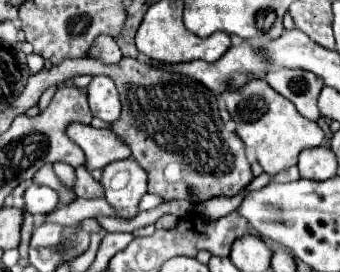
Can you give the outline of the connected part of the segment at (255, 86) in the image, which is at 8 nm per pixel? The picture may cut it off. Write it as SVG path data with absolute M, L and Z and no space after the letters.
M254 80L248 82L242 90L226 92L222 94L228 112L236 120L236 134L242 138L242 142L256 152L256 160L262 166L262 170L270 176L278 174L280 170L286 170L296 164L298 154L304 148L314 148L324 142L324 132L316 122L304 120L296 106L274 92L266 80Z

